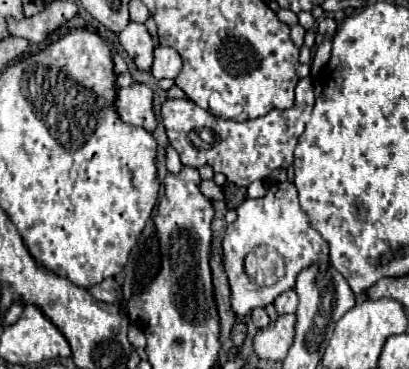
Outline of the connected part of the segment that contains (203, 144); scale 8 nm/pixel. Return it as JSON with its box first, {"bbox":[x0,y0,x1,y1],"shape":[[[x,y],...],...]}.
{"bbox":[162,77,314,187],"shape":[[[310,77],[296,85],[296,101],[290,109],[274,109],[264,117],[250,121],[228,121],[214,117],[190,99],[166,99],[162,103],[162,123],[170,145],[178,151],[184,165],[210,165],[216,173],[224,173],[230,183],[248,187],[252,181],[266,179],[270,171],[294,163],[294,147],[314,107]]]}

